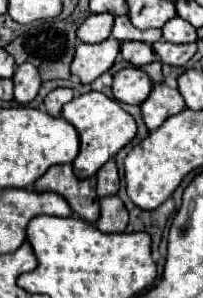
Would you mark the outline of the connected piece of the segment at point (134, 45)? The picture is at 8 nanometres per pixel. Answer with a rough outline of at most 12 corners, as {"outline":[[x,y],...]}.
{"outline":[[123,41],[121,57],[133,67],[155,61],[151,45],[143,41]]}

